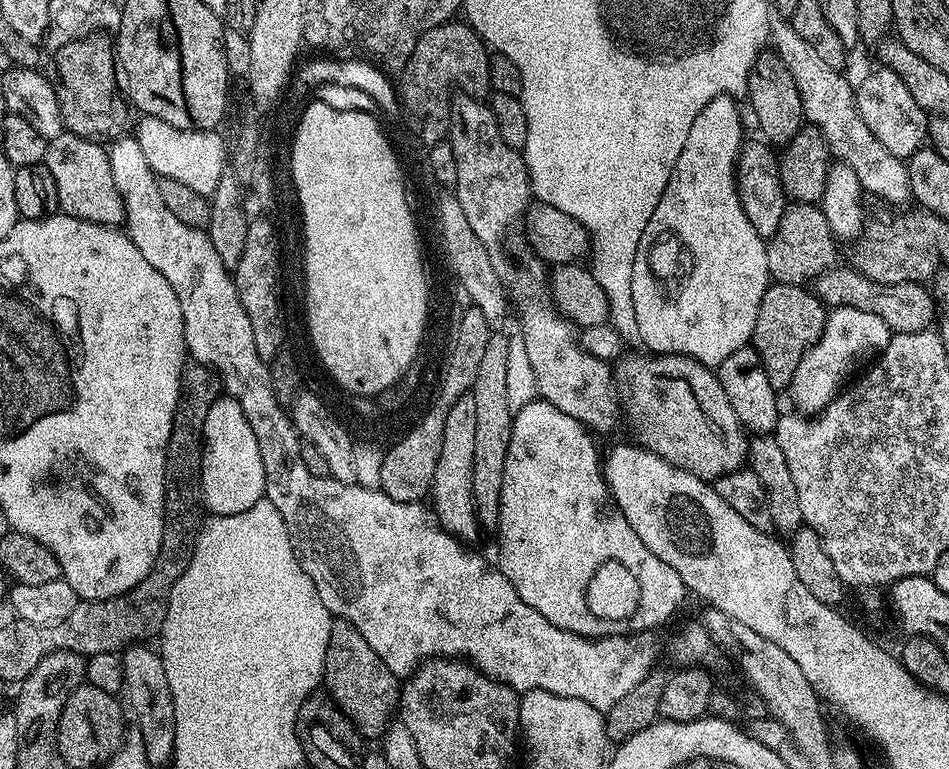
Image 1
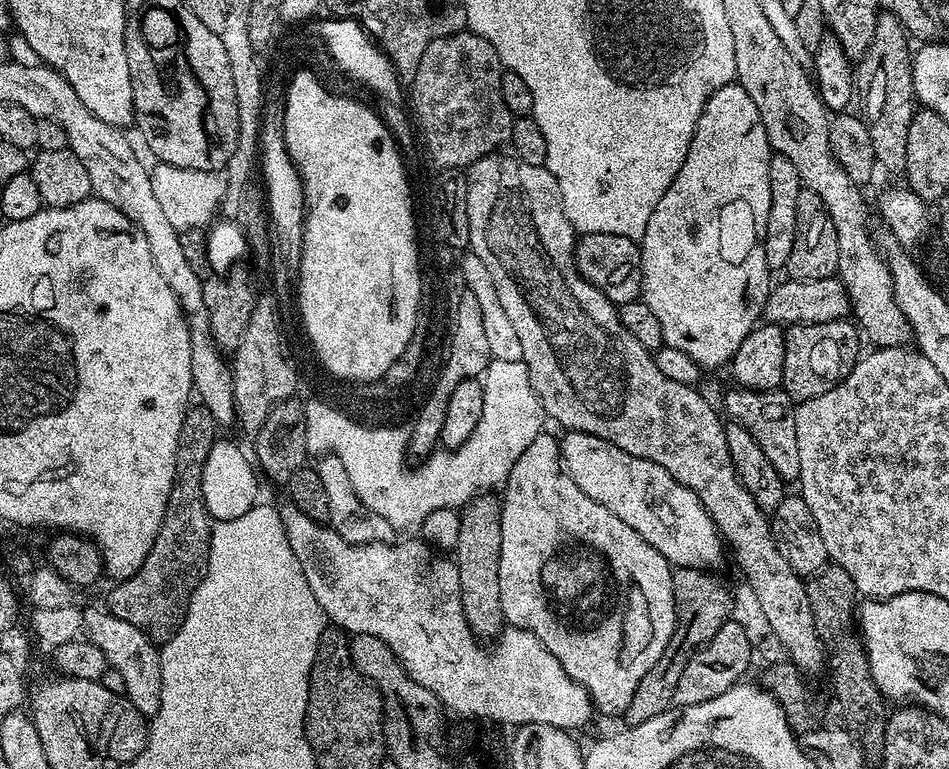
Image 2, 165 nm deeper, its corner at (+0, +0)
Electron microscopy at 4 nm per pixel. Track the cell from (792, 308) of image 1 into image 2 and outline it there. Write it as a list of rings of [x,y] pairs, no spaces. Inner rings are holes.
[[[851,319],[828,321],[825,324],[793,324],[784,333],[784,383],[783,391],[787,392],[793,402],[818,398],[818,394],[826,394],[826,390],[834,390],[838,382],[854,370],[856,361],[862,355],[862,336],[857,325]]]

